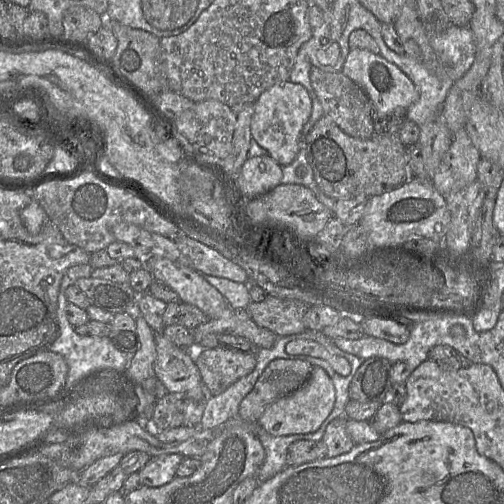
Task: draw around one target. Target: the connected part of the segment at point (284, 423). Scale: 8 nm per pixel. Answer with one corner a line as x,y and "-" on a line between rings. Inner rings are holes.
313,366
308,380
293,393
268,406
257,424
272,436
312,433
318,430
329,416
334,404
335,388
332,380
322,368

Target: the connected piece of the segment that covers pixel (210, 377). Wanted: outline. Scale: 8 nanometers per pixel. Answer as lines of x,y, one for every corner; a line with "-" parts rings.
195,347
191,352
208,396
222,393
230,385
253,371
254,351

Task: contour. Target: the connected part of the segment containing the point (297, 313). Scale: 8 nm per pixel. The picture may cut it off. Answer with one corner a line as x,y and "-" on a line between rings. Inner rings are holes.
268,295
262,302
251,302
246,312
256,325
283,337
306,330
303,317
311,306
314,305

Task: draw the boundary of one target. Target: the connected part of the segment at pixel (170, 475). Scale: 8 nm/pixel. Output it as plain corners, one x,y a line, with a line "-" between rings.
167,454
151,458
138,472
141,485
159,487
169,483
176,476
177,467
184,458
180,454

